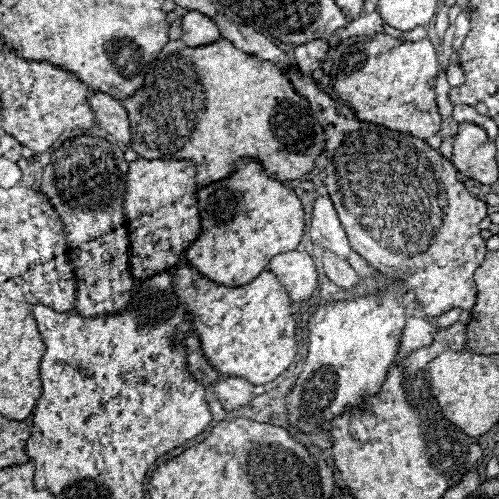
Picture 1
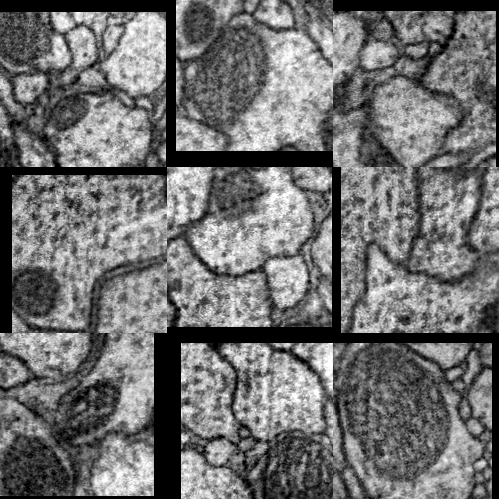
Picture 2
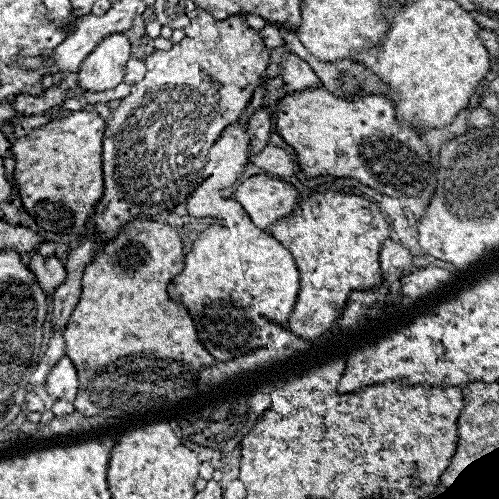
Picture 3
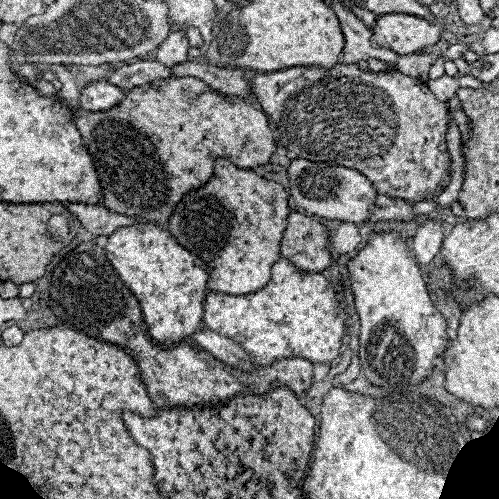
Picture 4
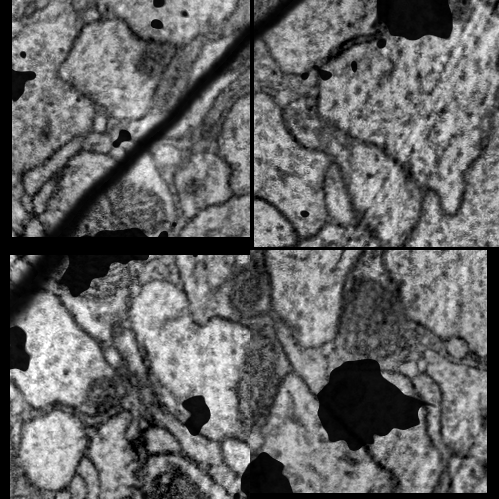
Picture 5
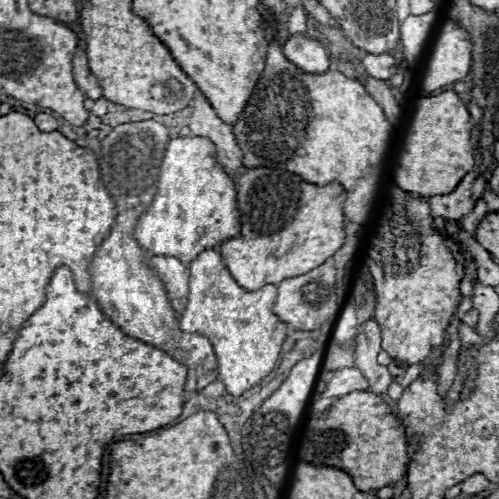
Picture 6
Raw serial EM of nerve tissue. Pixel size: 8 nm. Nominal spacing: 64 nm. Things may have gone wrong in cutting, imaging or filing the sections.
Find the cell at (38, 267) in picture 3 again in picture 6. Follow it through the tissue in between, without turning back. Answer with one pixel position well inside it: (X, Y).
(381, 66)

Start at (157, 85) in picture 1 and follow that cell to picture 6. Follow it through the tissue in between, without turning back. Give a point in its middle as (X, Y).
(328, 129)

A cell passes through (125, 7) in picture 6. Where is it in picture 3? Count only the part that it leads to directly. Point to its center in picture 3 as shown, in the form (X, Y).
(151, 474)

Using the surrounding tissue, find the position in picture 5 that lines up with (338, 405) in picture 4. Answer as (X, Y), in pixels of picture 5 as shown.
(291, 60)

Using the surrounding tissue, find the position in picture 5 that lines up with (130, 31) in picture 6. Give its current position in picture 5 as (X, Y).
(386, 450)

